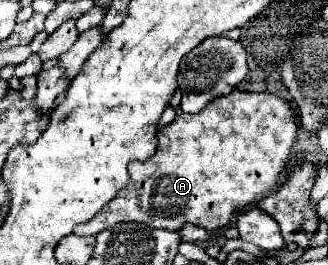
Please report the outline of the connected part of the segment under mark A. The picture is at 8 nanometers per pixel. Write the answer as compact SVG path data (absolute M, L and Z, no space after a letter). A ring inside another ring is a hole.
M244 91L216 97L198 115L178 115L158 131L156 153L144 163L134 163L126 189L94 219L76 225L74 235L96 235L126 221L162 223L164 229L176 221L176 231L186 223L220 231L236 211L276 185L296 141L294 119L294 109L282 97Z

